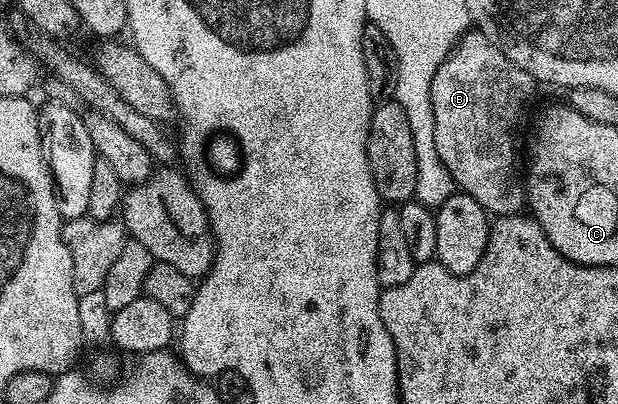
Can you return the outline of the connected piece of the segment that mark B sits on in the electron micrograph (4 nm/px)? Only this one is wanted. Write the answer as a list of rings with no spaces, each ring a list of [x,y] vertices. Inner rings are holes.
[[[472,29],[467,34],[461,36],[458,43],[451,50],[447,60],[441,65],[441,69],[437,69],[437,73],[433,77],[433,89],[431,90],[431,100],[433,101],[433,141],[437,141],[437,157],[441,157],[441,161],[445,165],[445,169],[451,174],[451,179],[456,188],[462,194],[473,197],[473,201],[477,201],[492,216],[500,215],[517,215],[524,210],[525,207],[525,187],[521,182],[521,175],[515,172],[515,162],[519,159],[519,126],[523,123],[523,118],[527,115],[527,110],[531,107],[531,102],[535,99],[535,87],[537,88],[537,80],[529,73],[525,73],[525,69],[521,69],[517,65],[513,65],[513,61],[509,61],[509,57],[505,57],[505,53],[501,53],[501,49],[497,49],[497,45],[493,45],[493,41],[489,41],[489,37],[485,37],[477,29]]]

